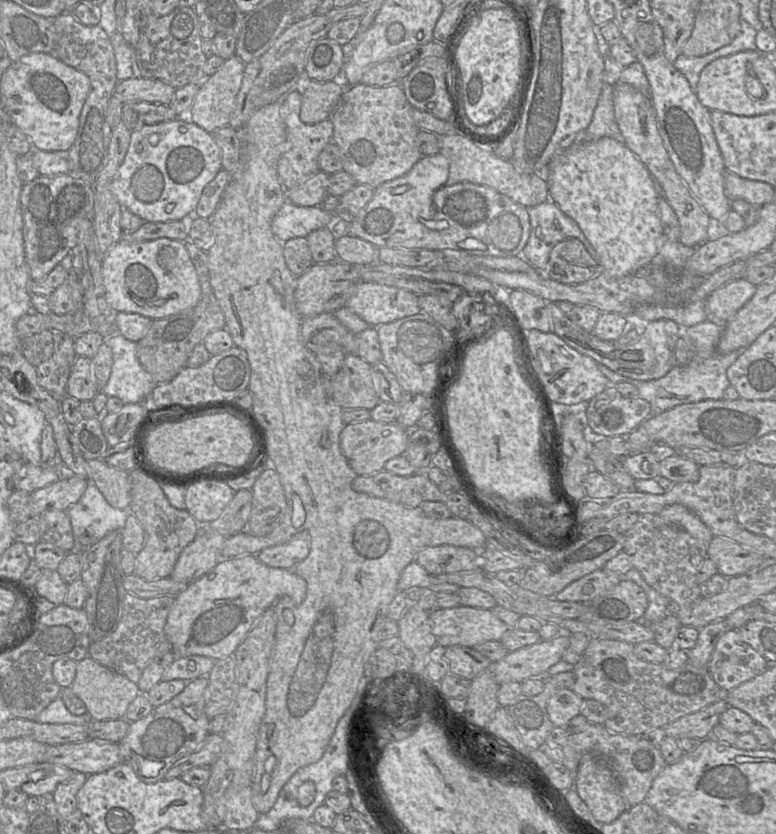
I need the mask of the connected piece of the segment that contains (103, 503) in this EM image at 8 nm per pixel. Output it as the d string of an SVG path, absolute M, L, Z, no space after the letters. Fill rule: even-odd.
M88 480L88 485L77 503L72 505L67 514L70 518L75 550L80 552L77 539L83 534L89 534L101 540L113 531L122 531L125 526L128 510L112 507L104 498L93 481Z

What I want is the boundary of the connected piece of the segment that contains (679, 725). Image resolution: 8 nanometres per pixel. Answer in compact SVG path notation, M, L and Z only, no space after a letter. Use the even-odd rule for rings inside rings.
M725 698L707 706L706 708L668 724L664 728L666 736L680 740L682 738L706 739L713 728L719 724L720 716L728 708Z

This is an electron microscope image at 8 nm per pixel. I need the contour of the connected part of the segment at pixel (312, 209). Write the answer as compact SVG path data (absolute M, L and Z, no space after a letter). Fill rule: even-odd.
M286 201L272 221L272 231L282 243L297 237L307 237L312 231L326 227L334 212L319 206L298 206Z

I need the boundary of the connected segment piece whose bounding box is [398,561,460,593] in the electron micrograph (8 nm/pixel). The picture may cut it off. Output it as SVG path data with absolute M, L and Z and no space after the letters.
M416 561L411 562L401 573L398 592L407 592L414 587L426 588L433 593L457 593L460 589L456 584L439 581L435 575L428 573Z

